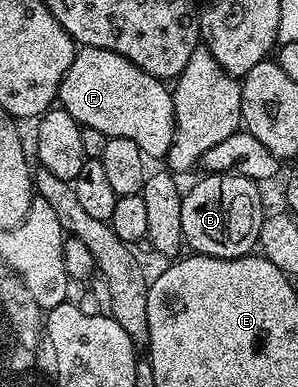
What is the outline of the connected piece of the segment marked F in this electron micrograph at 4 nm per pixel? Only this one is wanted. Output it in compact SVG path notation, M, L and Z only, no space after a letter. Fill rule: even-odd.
M79 46L74 52L72 65L68 65L68 73L64 73L58 86L57 102L61 110L67 111L83 127L100 129L100 133L112 139L124 137L128 141L136 141L142 154L151 160L161 160L174 144L174 97L171 88L163 80L152 77L144 73L144 69L132 65L132 61L128 61L120 53Z

